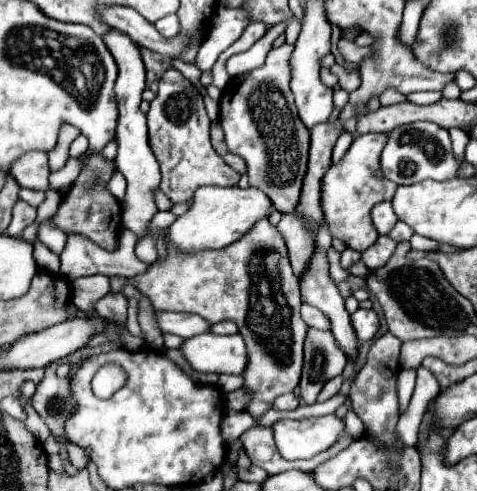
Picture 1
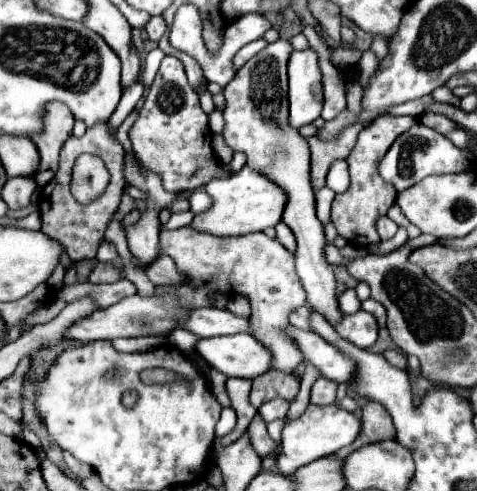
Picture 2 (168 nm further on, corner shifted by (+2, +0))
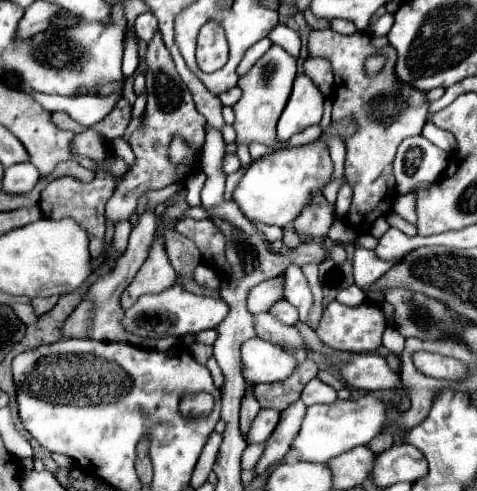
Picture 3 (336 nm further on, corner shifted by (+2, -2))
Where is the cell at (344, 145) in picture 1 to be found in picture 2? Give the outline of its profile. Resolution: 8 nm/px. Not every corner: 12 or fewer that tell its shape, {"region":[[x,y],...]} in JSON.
{"region":[[345,161],[333,163],[327,187],[335,193],[349,189],[349,169]]}

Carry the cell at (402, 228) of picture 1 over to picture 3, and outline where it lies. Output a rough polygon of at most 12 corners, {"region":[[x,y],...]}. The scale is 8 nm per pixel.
{"region":[[415,193],[399,195],[393,211],[415,225]]}

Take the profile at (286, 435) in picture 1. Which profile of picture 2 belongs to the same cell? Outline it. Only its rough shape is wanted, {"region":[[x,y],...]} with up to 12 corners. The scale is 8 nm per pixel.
{"region":[[309,405],[283,427],[279,473],[353,443],[361,419]]}

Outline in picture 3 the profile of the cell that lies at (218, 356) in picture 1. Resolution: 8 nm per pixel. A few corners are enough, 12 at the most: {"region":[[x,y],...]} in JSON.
{"region":[[263,339],[241,345],[247,383],[275,383],[297,367],[289,351]]}

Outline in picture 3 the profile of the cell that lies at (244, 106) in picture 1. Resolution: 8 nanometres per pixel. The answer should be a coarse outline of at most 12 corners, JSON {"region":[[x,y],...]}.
{"region":[[273,45],[245,75],[233,105],[237,145],[281,143],[297,59]]}

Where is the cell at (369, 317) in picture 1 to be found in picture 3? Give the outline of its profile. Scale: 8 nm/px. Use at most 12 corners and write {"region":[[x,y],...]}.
{"region":[[377,303],[323,309],[317,335],[351,353],[381,345],[385,317]]}

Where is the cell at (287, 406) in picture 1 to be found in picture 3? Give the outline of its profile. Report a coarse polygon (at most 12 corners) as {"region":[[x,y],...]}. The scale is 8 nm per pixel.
{"region":[[261,409],[247,443],[267,441],[279,421],[277,409]]}

